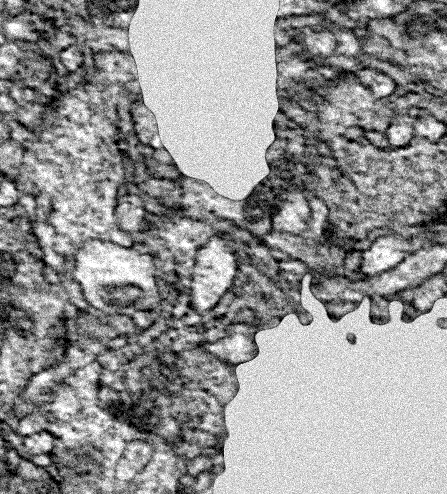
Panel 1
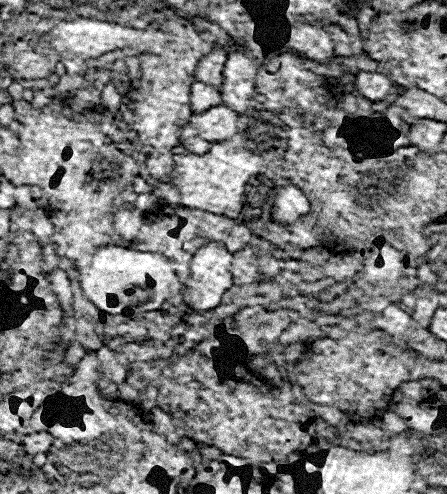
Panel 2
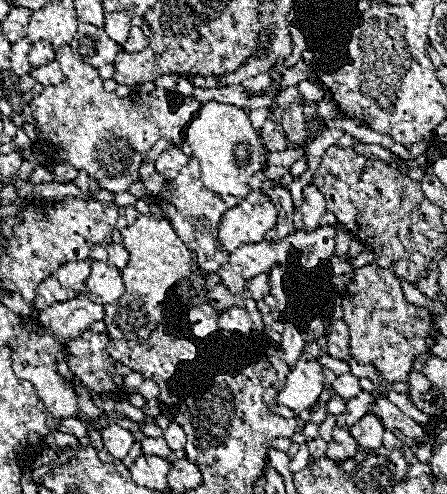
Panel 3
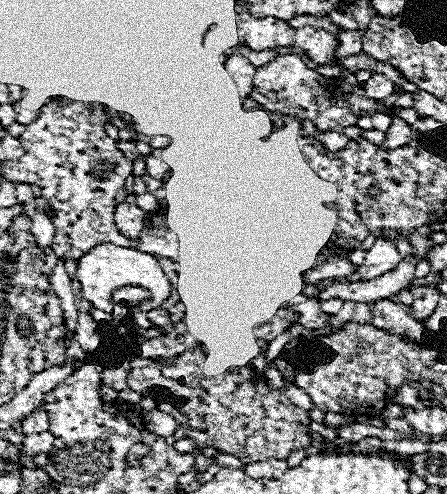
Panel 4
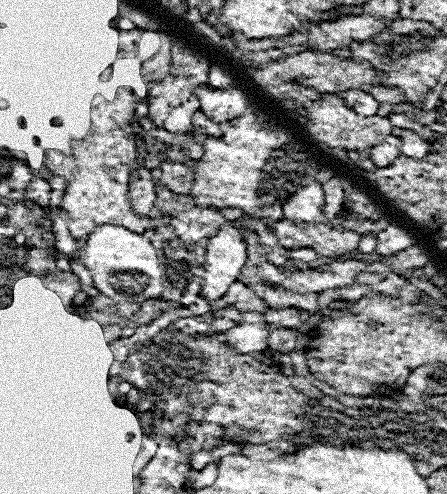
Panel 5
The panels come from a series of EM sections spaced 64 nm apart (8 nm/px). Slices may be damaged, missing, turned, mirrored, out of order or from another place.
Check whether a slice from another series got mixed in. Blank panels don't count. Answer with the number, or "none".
none

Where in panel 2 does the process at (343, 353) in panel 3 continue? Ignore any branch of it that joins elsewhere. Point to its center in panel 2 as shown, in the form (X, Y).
(334, 326)

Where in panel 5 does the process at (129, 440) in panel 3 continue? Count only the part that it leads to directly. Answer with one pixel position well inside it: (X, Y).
(363, 103)

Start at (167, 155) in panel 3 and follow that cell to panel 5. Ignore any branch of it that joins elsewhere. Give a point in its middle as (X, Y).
(142, 189)

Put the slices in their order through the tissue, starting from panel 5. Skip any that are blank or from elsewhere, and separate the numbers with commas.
5, 1, 4, 2, 3

